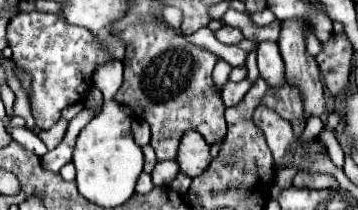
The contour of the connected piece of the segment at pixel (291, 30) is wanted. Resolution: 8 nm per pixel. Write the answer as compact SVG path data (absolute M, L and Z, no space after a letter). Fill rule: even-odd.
M284 20L278 38L278 48L286 64L286 82L300 90L304 102L304 118L324 114L324 90L320 82L320 70L314 56L306 54L304 44L306 20Z

